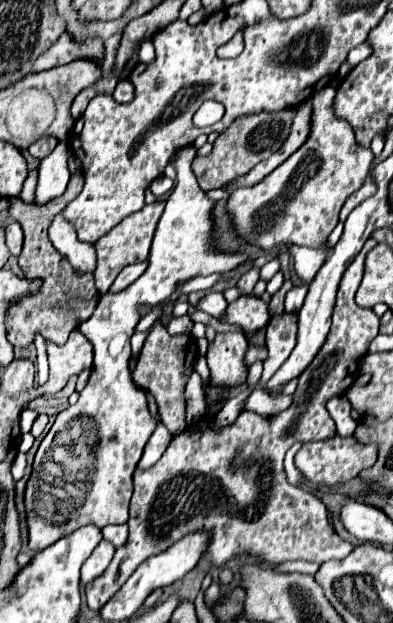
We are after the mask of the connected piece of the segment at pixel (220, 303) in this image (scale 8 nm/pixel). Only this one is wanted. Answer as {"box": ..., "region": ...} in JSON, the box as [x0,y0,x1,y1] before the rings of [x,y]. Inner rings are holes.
{"box":[196,293,228,317],"region":[[[206,293],[204,297],[200,297],[200,301],[196,303],[196,309],[200,309],[200,311],[206,311],[206,313],[210,313],[210,315],[214,315],[214,317],[226,317],[226,307],[228,307],[228,303],[226,303],[226,299],[222,297],[222,293]]]}

